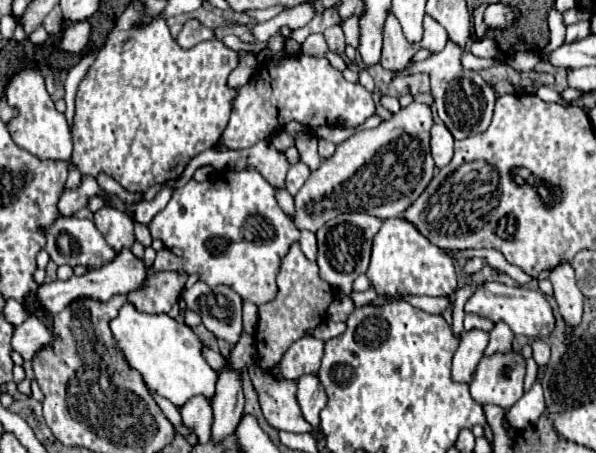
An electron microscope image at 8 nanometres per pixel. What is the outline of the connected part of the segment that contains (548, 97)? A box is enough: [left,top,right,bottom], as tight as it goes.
[536,86,570,106]

